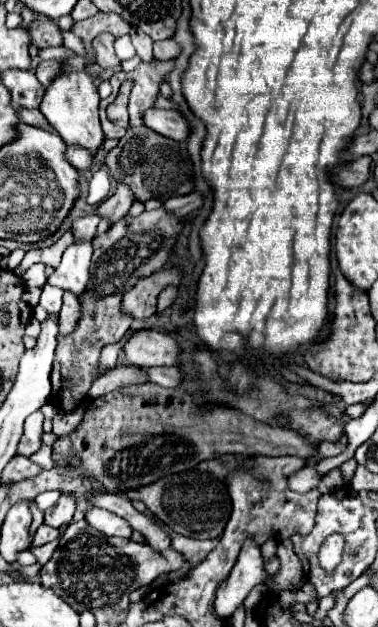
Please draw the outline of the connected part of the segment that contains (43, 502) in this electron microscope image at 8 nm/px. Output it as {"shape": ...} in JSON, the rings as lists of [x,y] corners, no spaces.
{"shape":[[[57,489],[57,491],[46,491],[39,494],[35,498],[35,502],[38,508],[44,512],[47,508],[53,507],[59,497],[61,496],[61,489]]]}

